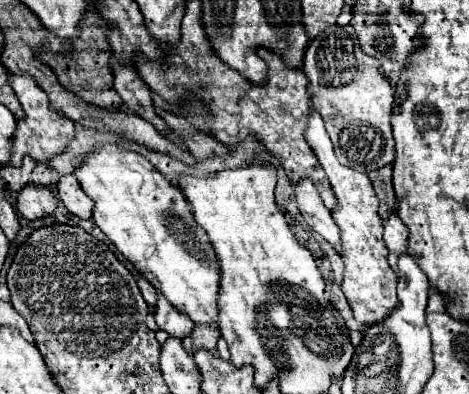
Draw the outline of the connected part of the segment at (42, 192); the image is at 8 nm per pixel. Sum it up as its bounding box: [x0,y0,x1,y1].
[16,183,56,219]

